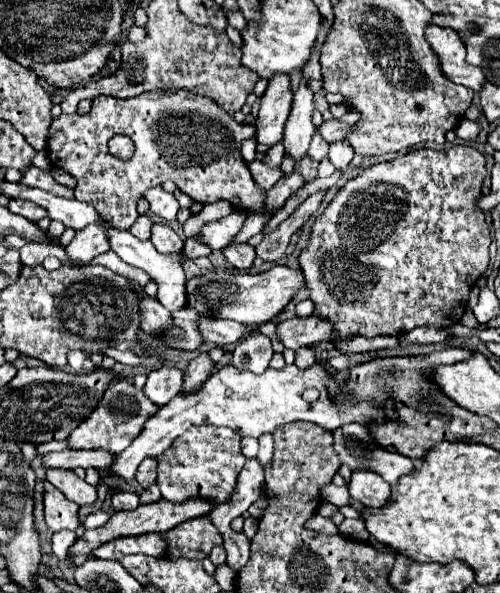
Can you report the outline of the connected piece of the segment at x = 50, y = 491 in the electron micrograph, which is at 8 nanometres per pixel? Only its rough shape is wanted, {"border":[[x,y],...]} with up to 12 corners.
{"border":[[45,481],[45,521],[51,531],[77,531],[79,505]]}

